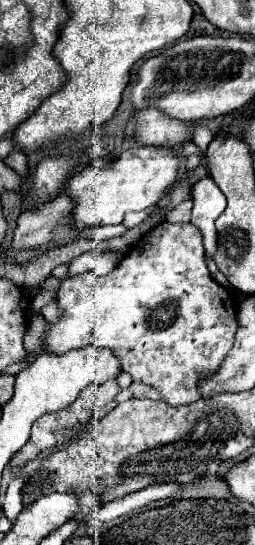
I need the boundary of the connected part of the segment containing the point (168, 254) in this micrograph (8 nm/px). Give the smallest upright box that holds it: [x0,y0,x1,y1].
[24,221,238,407]

